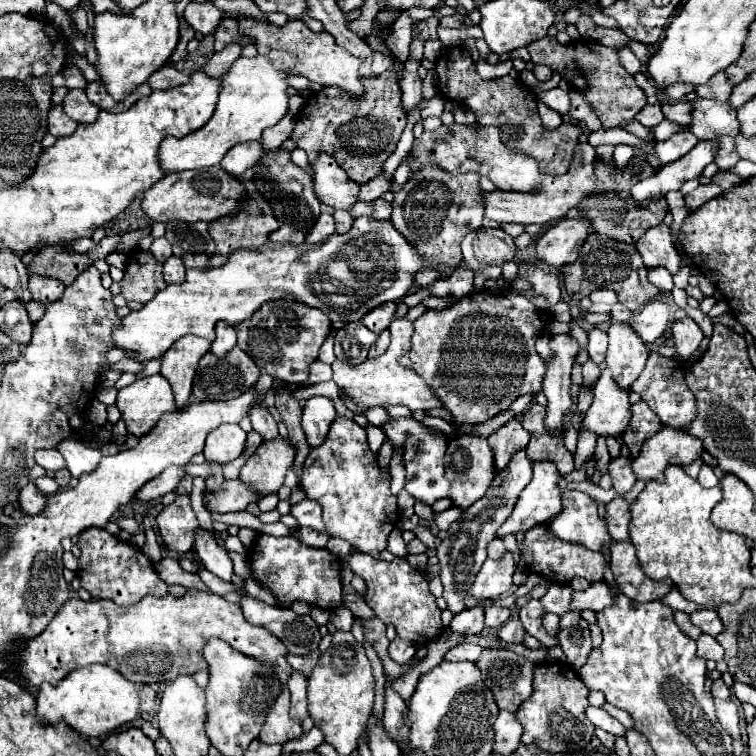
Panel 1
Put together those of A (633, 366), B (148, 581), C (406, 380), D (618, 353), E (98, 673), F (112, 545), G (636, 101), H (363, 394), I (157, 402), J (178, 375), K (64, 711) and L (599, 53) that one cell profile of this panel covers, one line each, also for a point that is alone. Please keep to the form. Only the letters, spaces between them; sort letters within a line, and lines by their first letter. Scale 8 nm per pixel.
A D
B F
C H
E K
G L
I
J

